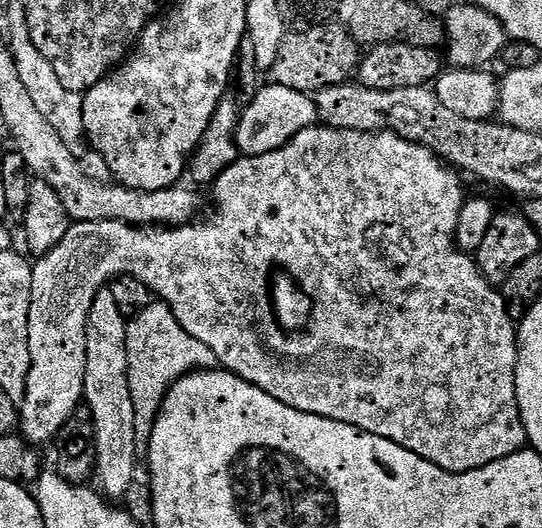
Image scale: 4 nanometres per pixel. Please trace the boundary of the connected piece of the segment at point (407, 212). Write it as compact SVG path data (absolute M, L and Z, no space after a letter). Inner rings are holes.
M314 127L299 131L299 135L290 139L282 149L258 157L242 156L227 166L212 182L213 201L217 206L206 221L197 219L180 227L138 227L122 221L79 221L70 224L63 239L55 244L54 249L36 258L31 265L33 274L29 280L29 318L25 336L29 370L25 394L19 403L20 436L30 446L41 447L44 441L45 444L52 442L59 427L63 427L63 423L67 423L67 419L78 412L85 395L85 328L89 304L92 303L97 290L106 283L118 277L134 277L149 289L150 294L158 302L168 305L183 331L187 331L187 335L191 335L211 350L214 360L226 372L243 378L245 382L259 387L265 394L295 410L319 415L323 419L335 419L359 431L391 439L391 443L399 443L399 447L415 451L415 455L435 463L435 467L448 473L475 471L479 467L487 467L487 463L495 463L495 459L503 459L526 448L525 428L521 423L521 413L518 411L515 395L518 326L509 318L510 310L501 298L500 292L482 276L474 258L468 252L455 247L456 220L459 219L463 204L460 179L462 180L431 150L410 141L402 141L401 137L394 133L364 133ZM272 265L278 265L281 268L278 270L292 277L309 297L311 320L304 332L288 333L276 326L272 320L263 321L260 311L267 305L267 287L266 284L264 287L261 280Z

